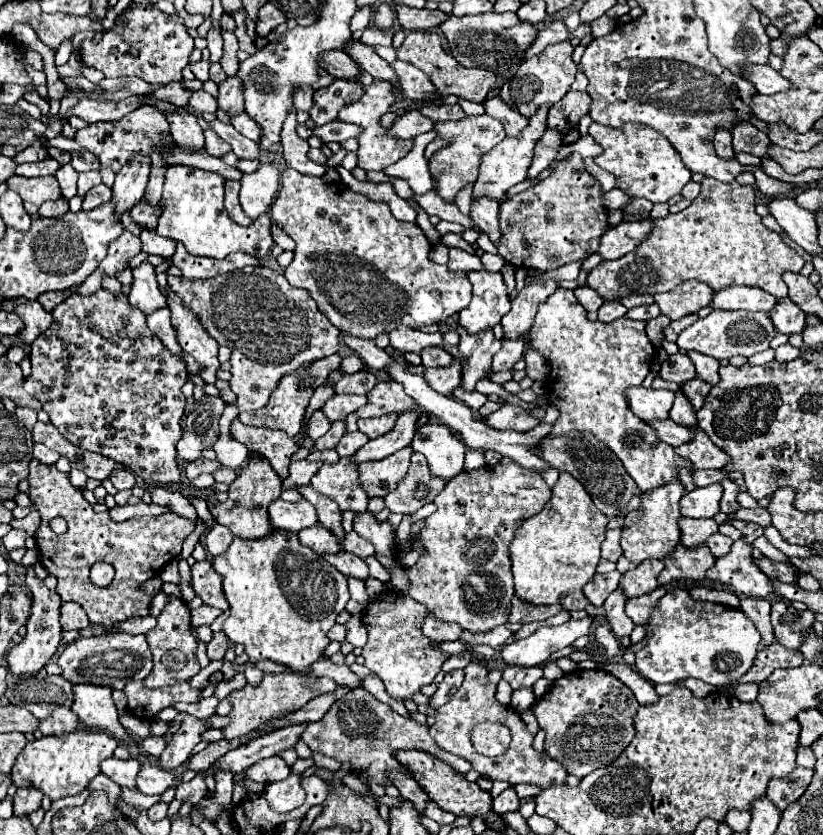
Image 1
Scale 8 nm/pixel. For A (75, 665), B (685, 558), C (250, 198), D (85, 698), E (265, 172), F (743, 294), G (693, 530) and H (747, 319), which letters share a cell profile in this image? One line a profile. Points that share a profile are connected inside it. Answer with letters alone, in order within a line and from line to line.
A
B
C E
D
F
G
H

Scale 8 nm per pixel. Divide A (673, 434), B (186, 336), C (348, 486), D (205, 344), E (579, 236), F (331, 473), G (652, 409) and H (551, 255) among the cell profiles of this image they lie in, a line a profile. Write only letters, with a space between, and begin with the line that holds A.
A
B D
C F
E H
G

